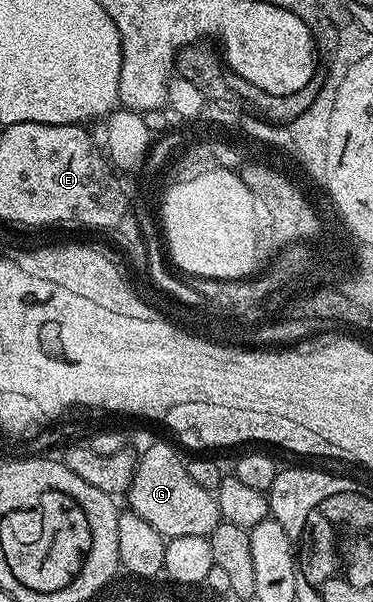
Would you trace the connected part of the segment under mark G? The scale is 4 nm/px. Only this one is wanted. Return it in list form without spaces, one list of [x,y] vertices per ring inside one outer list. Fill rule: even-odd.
[[[155,442],[143,455],[138,455],[125,501],[131,505],[128,506],[130,513],[141,516],[141,520],[157,528],[157,532],[167,540],[177,536],[207,538],[221,520],[214,493],[201,488],[201,484],[189,476],[187,462],[179,459],[167,442]]]

